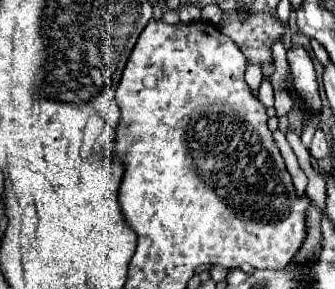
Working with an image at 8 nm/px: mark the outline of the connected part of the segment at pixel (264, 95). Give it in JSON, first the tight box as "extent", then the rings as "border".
{"extent":[258,79,274,107],"border":[[[264,79],[260,89],[258,89],[258,101],[264,105],[264,107],[272,107],[274,105],[274,91],[272,91],[272,83],[270,79]]]}

